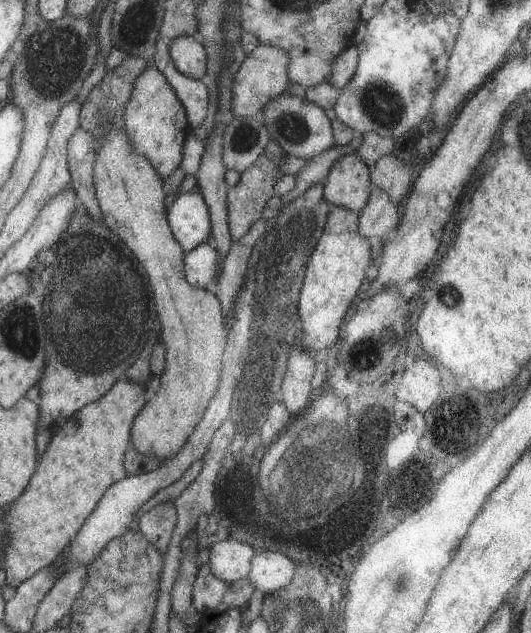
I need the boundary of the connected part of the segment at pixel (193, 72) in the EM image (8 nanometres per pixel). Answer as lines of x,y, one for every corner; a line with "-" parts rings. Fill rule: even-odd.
178,36
168,46
172,64
178,72
192,80
200,80
206,74
206,52
194,36

